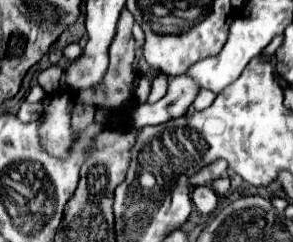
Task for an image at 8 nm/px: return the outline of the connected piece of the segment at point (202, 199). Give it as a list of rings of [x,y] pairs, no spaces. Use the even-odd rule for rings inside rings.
[[[208,185],[196,187],[196,189],[192,191],[192,199],[194,199],[194,207],[196,207],[200,213],[204,213],[204,215],[206,215],[206,211],[212,213],[212,211],[216,209],[216,193],[214,193],[214,189],[208,187]]]

